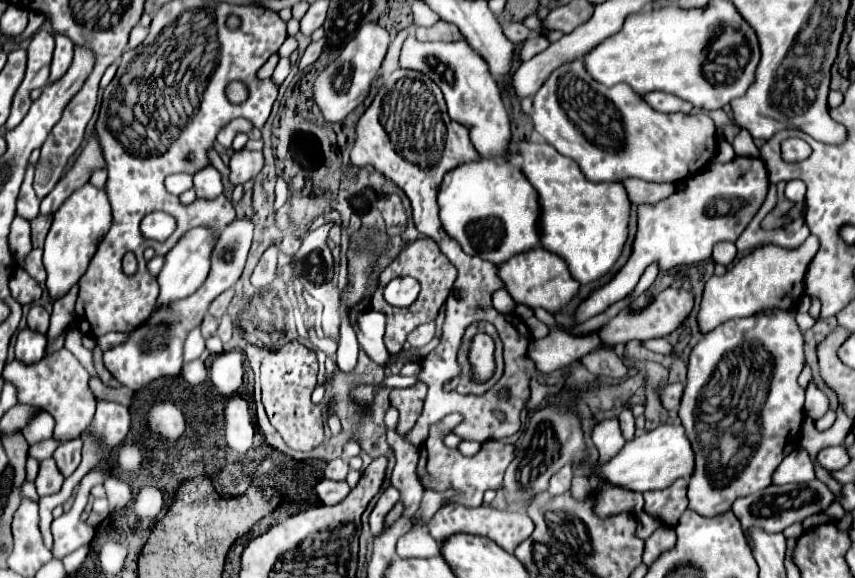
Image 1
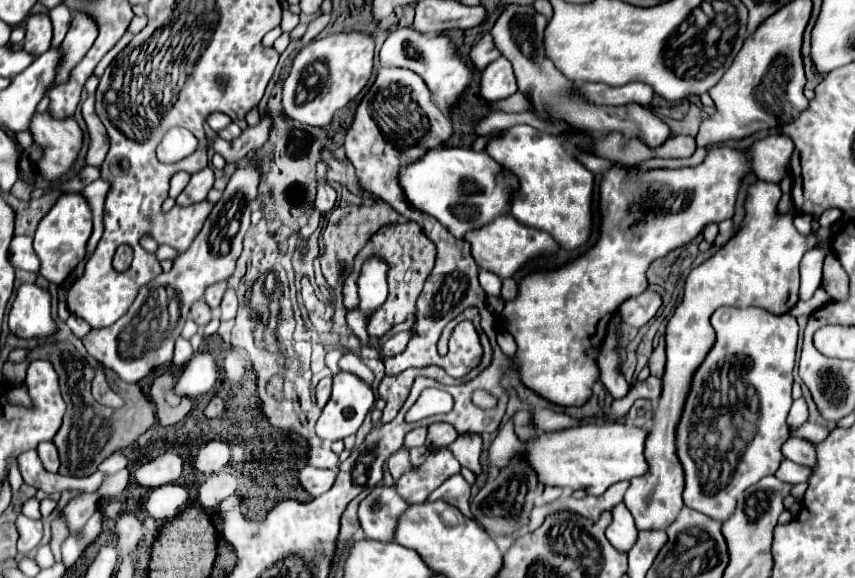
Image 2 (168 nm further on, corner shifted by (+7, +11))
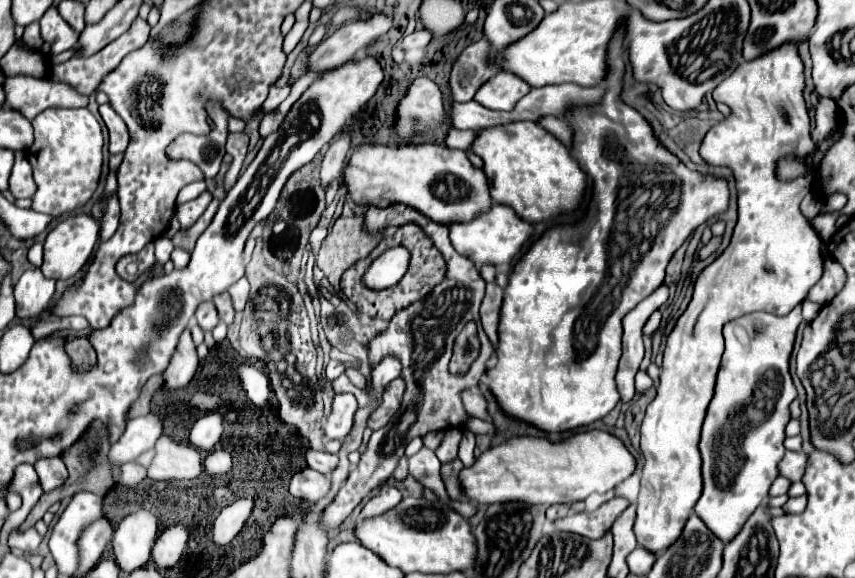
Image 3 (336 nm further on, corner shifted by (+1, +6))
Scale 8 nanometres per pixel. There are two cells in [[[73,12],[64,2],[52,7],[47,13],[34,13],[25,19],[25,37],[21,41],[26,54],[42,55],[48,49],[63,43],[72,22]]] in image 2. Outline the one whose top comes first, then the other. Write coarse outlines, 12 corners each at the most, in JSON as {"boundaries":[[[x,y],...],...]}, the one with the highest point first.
{"boundaries":[[[64,2],[49,10],[51,48],[61,46],[72,22]],[[47,13],[25,19],[26,54],[51,49],[53,25]]]}

